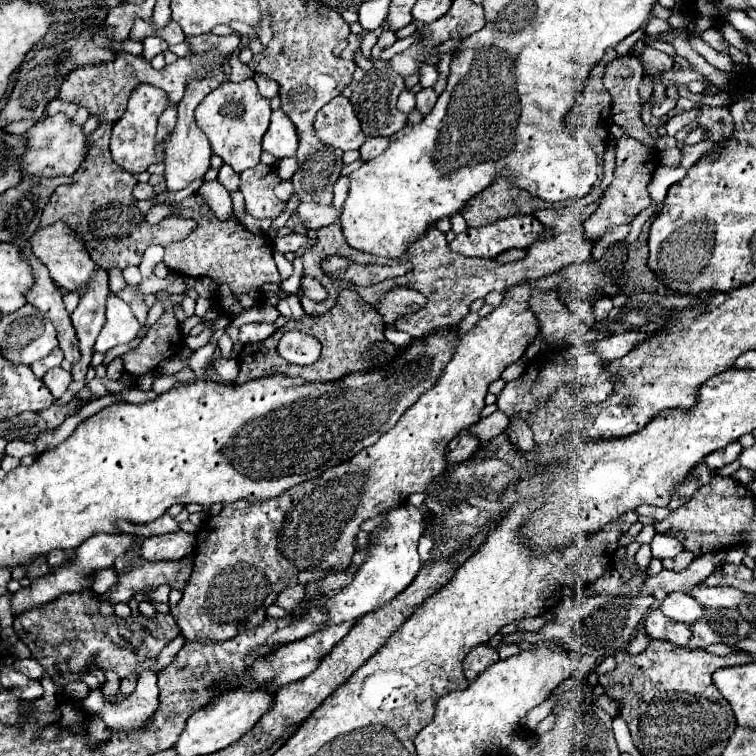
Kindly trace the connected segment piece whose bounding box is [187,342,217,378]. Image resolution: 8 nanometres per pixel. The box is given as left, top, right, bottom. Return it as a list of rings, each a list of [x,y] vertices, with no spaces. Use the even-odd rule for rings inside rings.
[[[211,342],[207,346],[203,346],[203,348],[199,348],[199,350],[193,352],[193,356],[189,358],[187,364],[197,374],[197,378],[201,378],[211,368],[211,360],[213,360],[215,352],[217,352],[217,346],[211,344]]]

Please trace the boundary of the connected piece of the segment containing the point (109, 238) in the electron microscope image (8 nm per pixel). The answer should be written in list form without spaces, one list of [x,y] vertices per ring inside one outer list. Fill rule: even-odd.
[[[101,124],[89,136],[89,150],[81,164],[81,170],[75,172],[71,184],[55,188],[41,216],[41,226],[49,226],[57,220],[67,222],[85,244],[93,244],[93,248],[89,248],[93,260],[107,270],[139,266],[139,260],[147,250],[147,246],[151,244],[167,246],[171,242],[187,238],[187,234],[193,232],[195,228],[193,220],[183,218],[165,218],[157,226],[149,226],[145,222],[145,214],[139,212],[131,194],[137,180],[133,178],[133,174],[119,168],[111,158],[109,152],[111,126],[113,124]]]

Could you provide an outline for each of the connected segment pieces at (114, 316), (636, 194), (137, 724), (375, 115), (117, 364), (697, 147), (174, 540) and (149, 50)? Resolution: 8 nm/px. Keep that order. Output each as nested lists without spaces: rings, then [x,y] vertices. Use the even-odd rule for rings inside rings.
[[[109,298],[107,300],[107,322],[103,330],[99,332],[99,338],[95,342],[97,352],[107,352],[119,344],[129,344],[137,338],[141,324],[131,312],[131,306],[123,302],[121,298]]]
[[[623,134],[617,144],[615,144],[615,152],[617,152],[617,166],[615,166],[615,180],[611,182],[611,186],[607,188],[607,192],[603,194],[603,200],[597,208],[597,212],[593,212],[587,220],[585,220],[585,230],[583,236],[587,242],[595,244],[599,238],[603,238],[603,234],[613,228],[613,226],[621,226],[621,224],[631,224],[635,220],[635,216],[639,212],[643,212],[647,206],[651,206],[651,198],[647,192],[647,184],[651,180],[653,170],[657,168],[657,152],[647,148],[643,142]]]
[[[177,636],[171,644],[167,644],[167,648],[157,656],[157,664],[153,668],[147,668],[143,672],[139,672],[139,680],[137,680],[137,688],[131,696],[127,696],[125,700],[121,702],[115,702],[115,704],[107,704],[103,698],[101,698],[101,690],[93,690],[87,700],[83,700],[83,706],[87,708],[89,714],[99,714],[103,718],[103,722],[111,728],[111,730],[117,730],[117,732],[123,732],[123,734],[131,734],[131,732],[139,732],[139,730],[145,730],[151,720],[153,720],[153,714],[159,706],[159,700],[157,700],[157,674],[169,666],[177,652],[183,648],[183,636]]]
[[[373,62],[373,64],[375,66],[365,74],[365,78],[355,84],[353,94],[351,94],[351,104],[353,104],[355,112],[359,114],[361,128],[367,136],[385,136],[385,138],[389,138],[395,132],[399,132],[401,128],[405,128],[405,124],[407,124],[407,116],[397,110],[397,96],[405,88],[405,82],[389,66],[389,62]],[[379,88],[381,88],[381,96],[379,96]],[[375,128],[379,128],[379,130],[375,130]]]
[[[118,356],[107,366],[106,376],[109,380],[117,381],[123,375],[123,372],[124,368],[122,360],[121,357]]]
[[[697,142],[697,144],[693,144],[693,146],[683,146],[681,148],[681,166],[683,168],[691,168],[703,154],[707,154],[707,152],[711,152],[713,148],[715,148],[717,144],[713,144],[713,142]]]
[[[177,530],[163,536],[149,536],[143,540],[141,556],[145,560],[179,560],[195,550],[195,536]]]
[[[145,38],[143,40],[143,56],[145,56],[145,60],[151,60],[155,54],[164,52],[167,48],[169,48],[169,44],[163,42],[161,38]]]

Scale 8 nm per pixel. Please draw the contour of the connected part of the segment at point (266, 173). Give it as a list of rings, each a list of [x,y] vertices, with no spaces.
[[[257,164],[255,168],[249,168],[239,174],[241,184],[239,190],[245,196],[245,210],[253,218],[277,218],[287,204],[277,200],[273,194],[273,188],[281,182],[277,180],[277,168],[275,166],[265,166]]]

